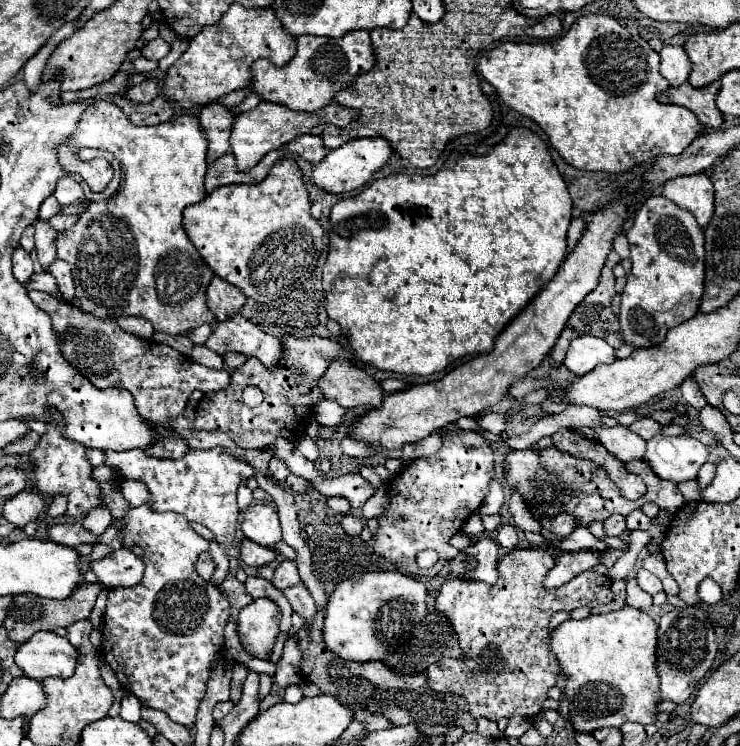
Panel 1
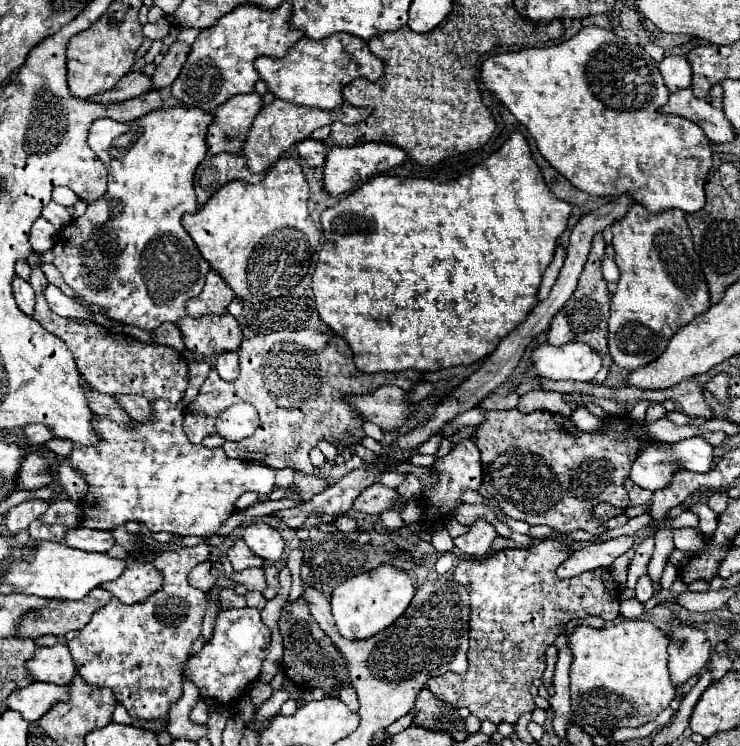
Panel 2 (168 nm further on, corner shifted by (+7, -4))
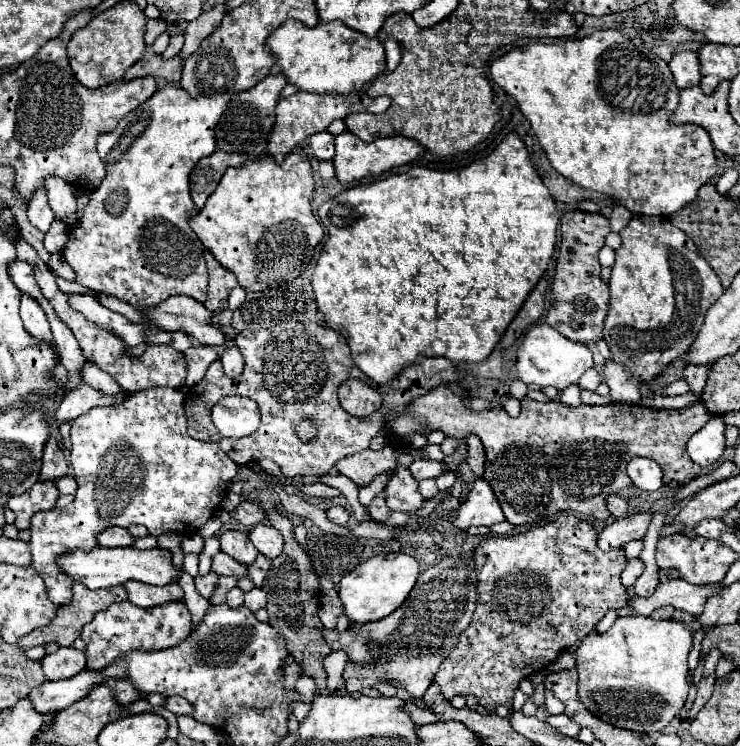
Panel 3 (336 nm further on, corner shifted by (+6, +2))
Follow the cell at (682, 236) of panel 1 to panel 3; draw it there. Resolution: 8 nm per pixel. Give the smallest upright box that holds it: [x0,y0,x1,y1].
[602,215,724,403]

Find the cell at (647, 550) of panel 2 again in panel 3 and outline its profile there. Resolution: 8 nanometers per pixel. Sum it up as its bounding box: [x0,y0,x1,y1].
[620,559,644,587]

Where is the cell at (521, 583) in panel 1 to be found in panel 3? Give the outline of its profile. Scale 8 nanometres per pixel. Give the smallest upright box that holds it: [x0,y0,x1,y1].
[434,513,628,709]

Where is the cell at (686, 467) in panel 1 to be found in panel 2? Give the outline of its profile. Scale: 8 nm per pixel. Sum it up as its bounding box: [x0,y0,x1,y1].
[631,437,713,491]

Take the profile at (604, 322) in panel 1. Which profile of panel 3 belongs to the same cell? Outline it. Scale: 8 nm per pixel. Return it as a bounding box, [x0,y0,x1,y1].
[546,211,610,343]

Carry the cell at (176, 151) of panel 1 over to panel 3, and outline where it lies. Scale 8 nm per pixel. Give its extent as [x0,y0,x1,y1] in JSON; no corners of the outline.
[62,85,230,309]

